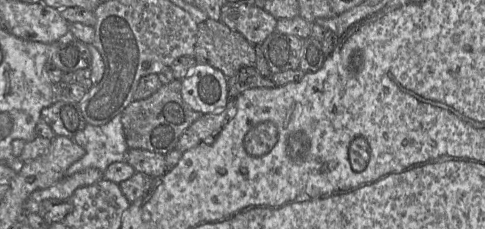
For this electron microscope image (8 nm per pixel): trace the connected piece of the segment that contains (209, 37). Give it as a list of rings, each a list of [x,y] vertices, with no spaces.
[[[207,18],[197,26],[194,58],[219,69],[229,78],[244,67],[255,67],[255,48],[220,20]]]

